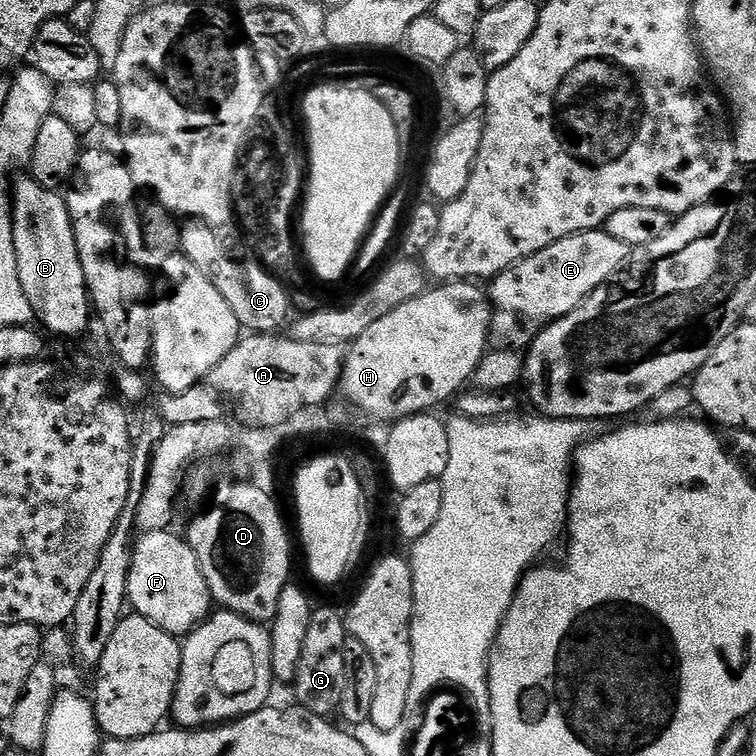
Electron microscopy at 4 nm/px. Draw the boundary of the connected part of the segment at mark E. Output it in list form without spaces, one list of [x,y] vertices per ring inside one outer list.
[[[593,230],[562,238],[562,242],[554,242],[554,246],[502,270],[490,281],[491,339],[500,346],[527,349],[542,329],[570,314],[598,286],[613,279],[627,265],[629,255],[629,244],[618,242],[609,232]]]

